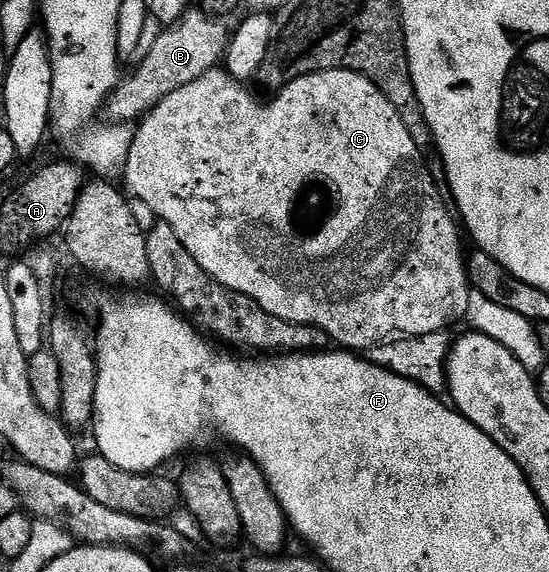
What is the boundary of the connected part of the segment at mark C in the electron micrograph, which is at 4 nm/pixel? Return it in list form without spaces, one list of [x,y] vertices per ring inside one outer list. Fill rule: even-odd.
[[[213,69],[198,77],[198,81],[190,81],[190,85],[182,85],[182,89],[174,89],[170,97],[163,99],[139,120],[122,172],[127,194],[133,200],[150,205],[157,220],[174,229],[174,237],[182,241],[186,253],[190,253],[190,257],[194,257],[194,261],[198,261],[198,265],[202,265],[202,269],[206,269],[214,281],[226,285],[226,289],[234,293],[250,297],[259,307],[266,309],[266,313],[282,317],[282,321],[322,329],[333,344],[353,353],[367,352],[377,344],[397,337],[447,332],[451,323],[459,319],[461,322],[468,313],[470,290],[466,251],[460,248],[462,231],[442,191],[440,196],[436,188],[439,187],[438,181],[428,168],[425,152],[414,145],[410,129],[406,129],[398,109],[390,105],[386,96],[369,79],[353,71],[319,71],[313,75],[303,75],[275,92],[268,104],[259,103],[243,89],[226,70]],[[280,247],[285,255],[280,255]]]

